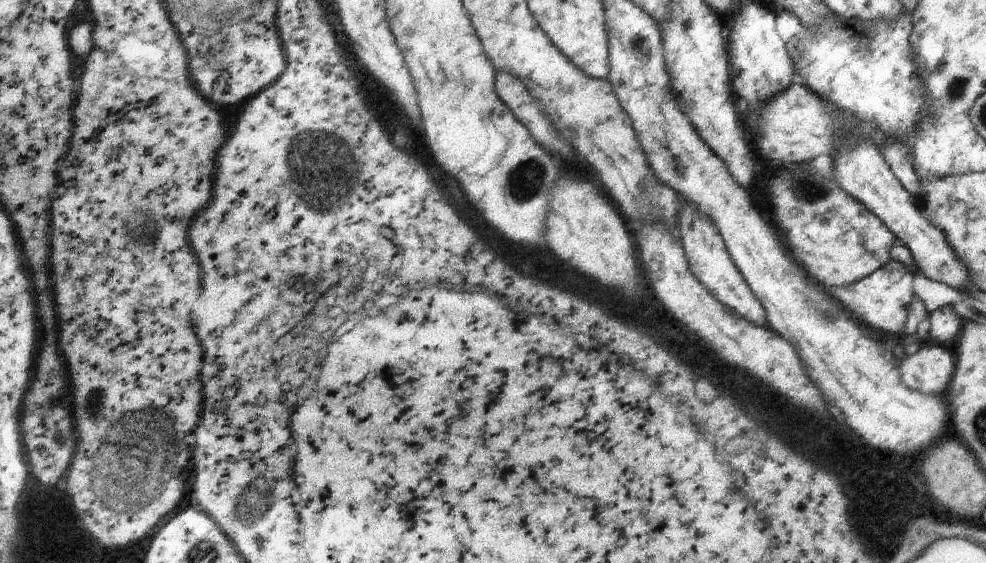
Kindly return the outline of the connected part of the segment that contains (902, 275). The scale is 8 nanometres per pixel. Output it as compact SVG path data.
M890 260L866 278L846 286L825 288L830 296L836 296L846 309L852 312L854 320L861 320L874 330L894 334L904 328L910 303L916 296L912 289L913 280L914 273L911 273L902 263Z

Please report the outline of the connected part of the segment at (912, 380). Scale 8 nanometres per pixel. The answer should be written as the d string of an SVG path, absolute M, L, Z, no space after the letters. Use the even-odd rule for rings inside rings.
M934 343L928 344L928 346L922 346L915 353L902 361L902 364L898 367L902 382L912 390L926 393L927 395L941 395L944 396L949 382L954 374L955 369L955 354L950 348L942 348L940 346L934 346Z

